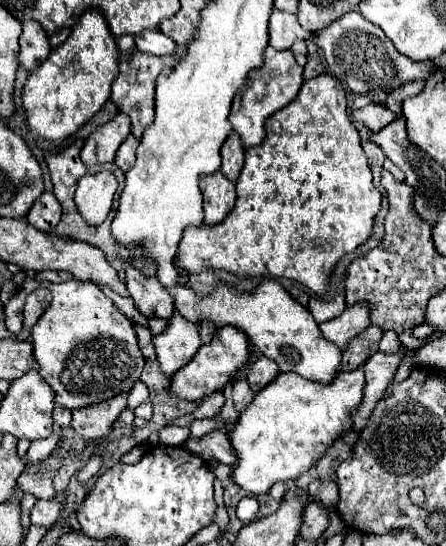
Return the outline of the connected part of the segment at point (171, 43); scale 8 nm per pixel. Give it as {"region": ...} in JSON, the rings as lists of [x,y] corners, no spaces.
{"region":[[[145,30],[143,34],[137,34],[135,44],[139,52],[153,56],[171,56],[177,52],[177,42],[165,36],[161,30]]]}

